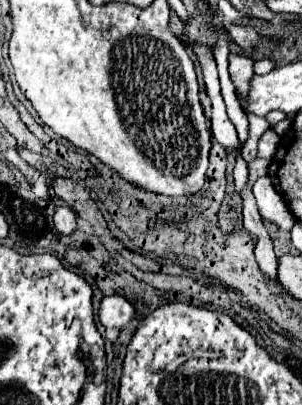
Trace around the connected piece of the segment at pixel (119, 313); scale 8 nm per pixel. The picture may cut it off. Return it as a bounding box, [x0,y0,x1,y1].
[99,296,133,328]

